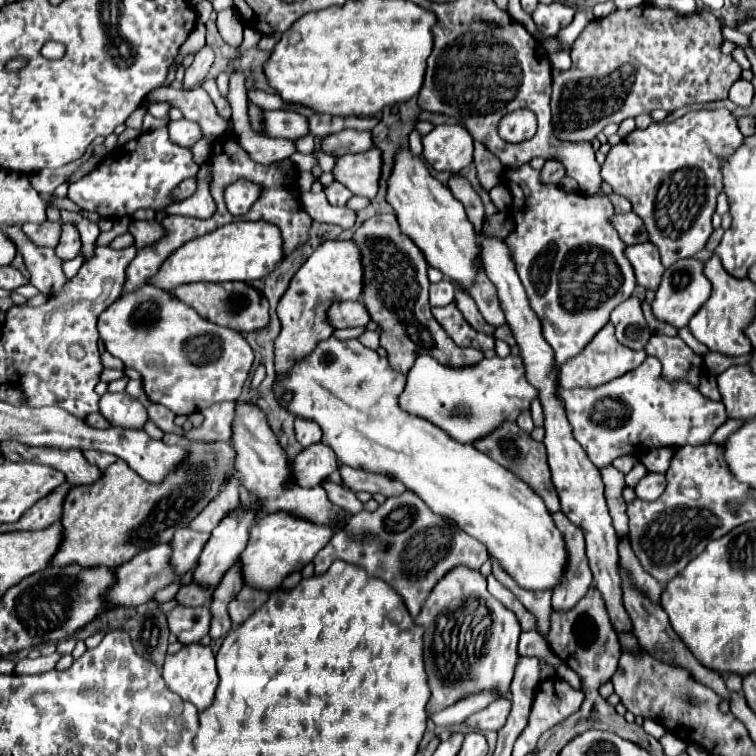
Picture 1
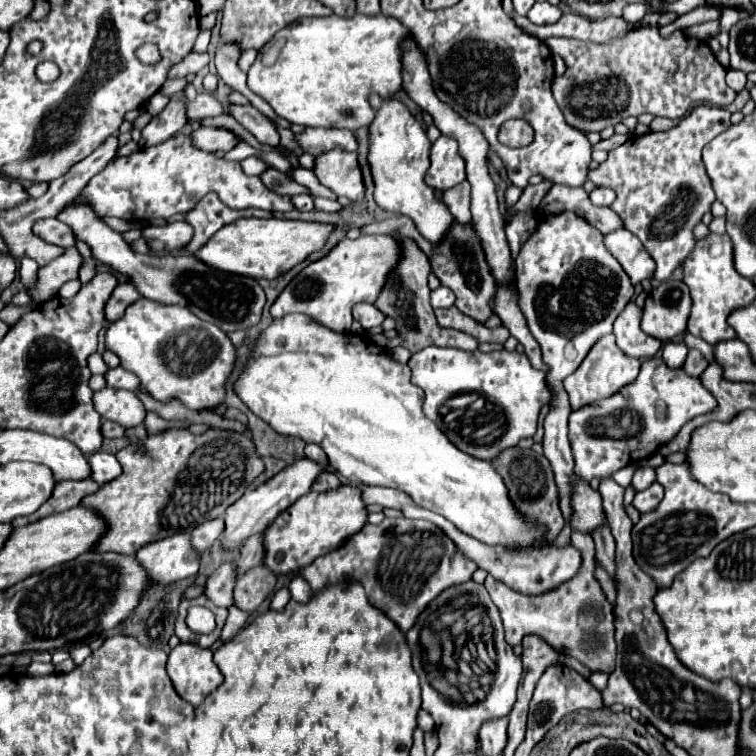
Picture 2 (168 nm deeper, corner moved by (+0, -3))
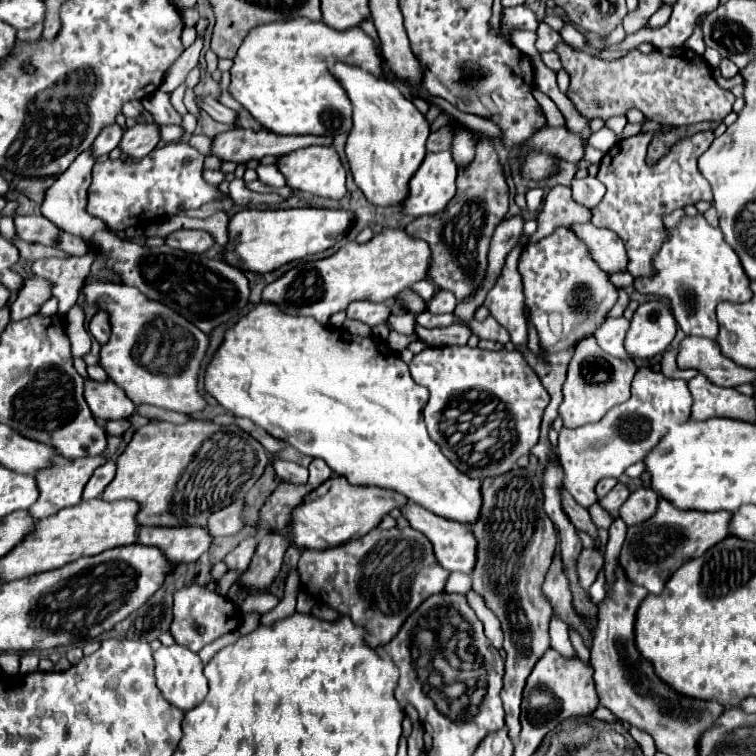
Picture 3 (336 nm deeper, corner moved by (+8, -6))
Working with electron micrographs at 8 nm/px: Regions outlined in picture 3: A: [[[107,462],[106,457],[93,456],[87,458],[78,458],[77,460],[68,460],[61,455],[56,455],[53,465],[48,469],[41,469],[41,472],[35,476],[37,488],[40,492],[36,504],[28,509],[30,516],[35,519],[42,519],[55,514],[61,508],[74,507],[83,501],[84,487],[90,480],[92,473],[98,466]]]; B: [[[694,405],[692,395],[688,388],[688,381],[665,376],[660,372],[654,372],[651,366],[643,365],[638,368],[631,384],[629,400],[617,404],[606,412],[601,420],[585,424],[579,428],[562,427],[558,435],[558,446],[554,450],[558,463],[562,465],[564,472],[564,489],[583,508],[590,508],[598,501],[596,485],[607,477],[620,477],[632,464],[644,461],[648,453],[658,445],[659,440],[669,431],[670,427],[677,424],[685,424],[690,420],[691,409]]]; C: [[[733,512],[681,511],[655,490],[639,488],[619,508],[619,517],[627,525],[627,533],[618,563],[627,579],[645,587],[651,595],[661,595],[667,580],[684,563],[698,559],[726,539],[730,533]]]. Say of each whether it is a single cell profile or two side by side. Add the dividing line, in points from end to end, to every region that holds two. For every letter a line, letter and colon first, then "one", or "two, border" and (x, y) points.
A: one
B: one
C: two, border (659, 495), (655, 512), (644, 521), (627, 527)

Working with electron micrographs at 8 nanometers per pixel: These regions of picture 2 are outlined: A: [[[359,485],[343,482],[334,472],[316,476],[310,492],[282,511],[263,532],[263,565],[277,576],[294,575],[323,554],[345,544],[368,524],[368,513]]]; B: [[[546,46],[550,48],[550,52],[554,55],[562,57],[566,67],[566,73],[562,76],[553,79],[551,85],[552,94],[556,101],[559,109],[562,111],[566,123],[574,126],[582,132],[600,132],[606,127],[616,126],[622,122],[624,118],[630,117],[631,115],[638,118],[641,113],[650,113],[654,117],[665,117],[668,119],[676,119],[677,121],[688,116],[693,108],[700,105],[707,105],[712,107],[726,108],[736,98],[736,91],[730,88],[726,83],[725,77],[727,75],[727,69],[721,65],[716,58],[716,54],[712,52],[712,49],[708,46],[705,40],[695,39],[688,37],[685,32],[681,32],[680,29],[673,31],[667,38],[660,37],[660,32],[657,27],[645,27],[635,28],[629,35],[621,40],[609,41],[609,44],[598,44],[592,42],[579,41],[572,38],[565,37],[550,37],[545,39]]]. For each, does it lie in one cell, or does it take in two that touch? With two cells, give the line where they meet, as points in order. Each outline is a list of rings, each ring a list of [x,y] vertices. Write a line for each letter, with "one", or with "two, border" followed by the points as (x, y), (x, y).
A: two, border (343, 482), (334, 488), (322, 491), (311, 490)
B: one

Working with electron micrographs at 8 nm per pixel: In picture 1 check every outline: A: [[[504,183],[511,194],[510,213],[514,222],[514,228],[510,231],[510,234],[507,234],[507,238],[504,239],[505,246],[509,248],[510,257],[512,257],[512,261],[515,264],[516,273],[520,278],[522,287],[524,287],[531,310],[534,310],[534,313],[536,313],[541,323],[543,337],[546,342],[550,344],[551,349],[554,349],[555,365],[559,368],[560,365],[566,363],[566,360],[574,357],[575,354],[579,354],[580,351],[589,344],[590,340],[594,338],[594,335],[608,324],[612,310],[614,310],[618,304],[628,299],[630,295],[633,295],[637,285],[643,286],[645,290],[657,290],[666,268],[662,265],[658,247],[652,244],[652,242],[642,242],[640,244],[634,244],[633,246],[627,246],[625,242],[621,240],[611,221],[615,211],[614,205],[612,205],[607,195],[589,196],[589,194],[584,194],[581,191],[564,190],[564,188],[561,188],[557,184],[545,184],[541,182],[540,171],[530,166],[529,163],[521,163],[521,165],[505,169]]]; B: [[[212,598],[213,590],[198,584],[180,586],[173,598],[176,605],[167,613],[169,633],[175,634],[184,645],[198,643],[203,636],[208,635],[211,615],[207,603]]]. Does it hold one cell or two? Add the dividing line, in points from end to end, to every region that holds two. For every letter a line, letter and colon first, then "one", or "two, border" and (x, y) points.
A: two, border (627, 246), (624, 249), (624, 253), (633, 268), (637, 284)
B: two, border (176, 604), (187, 606), (206, 605)

